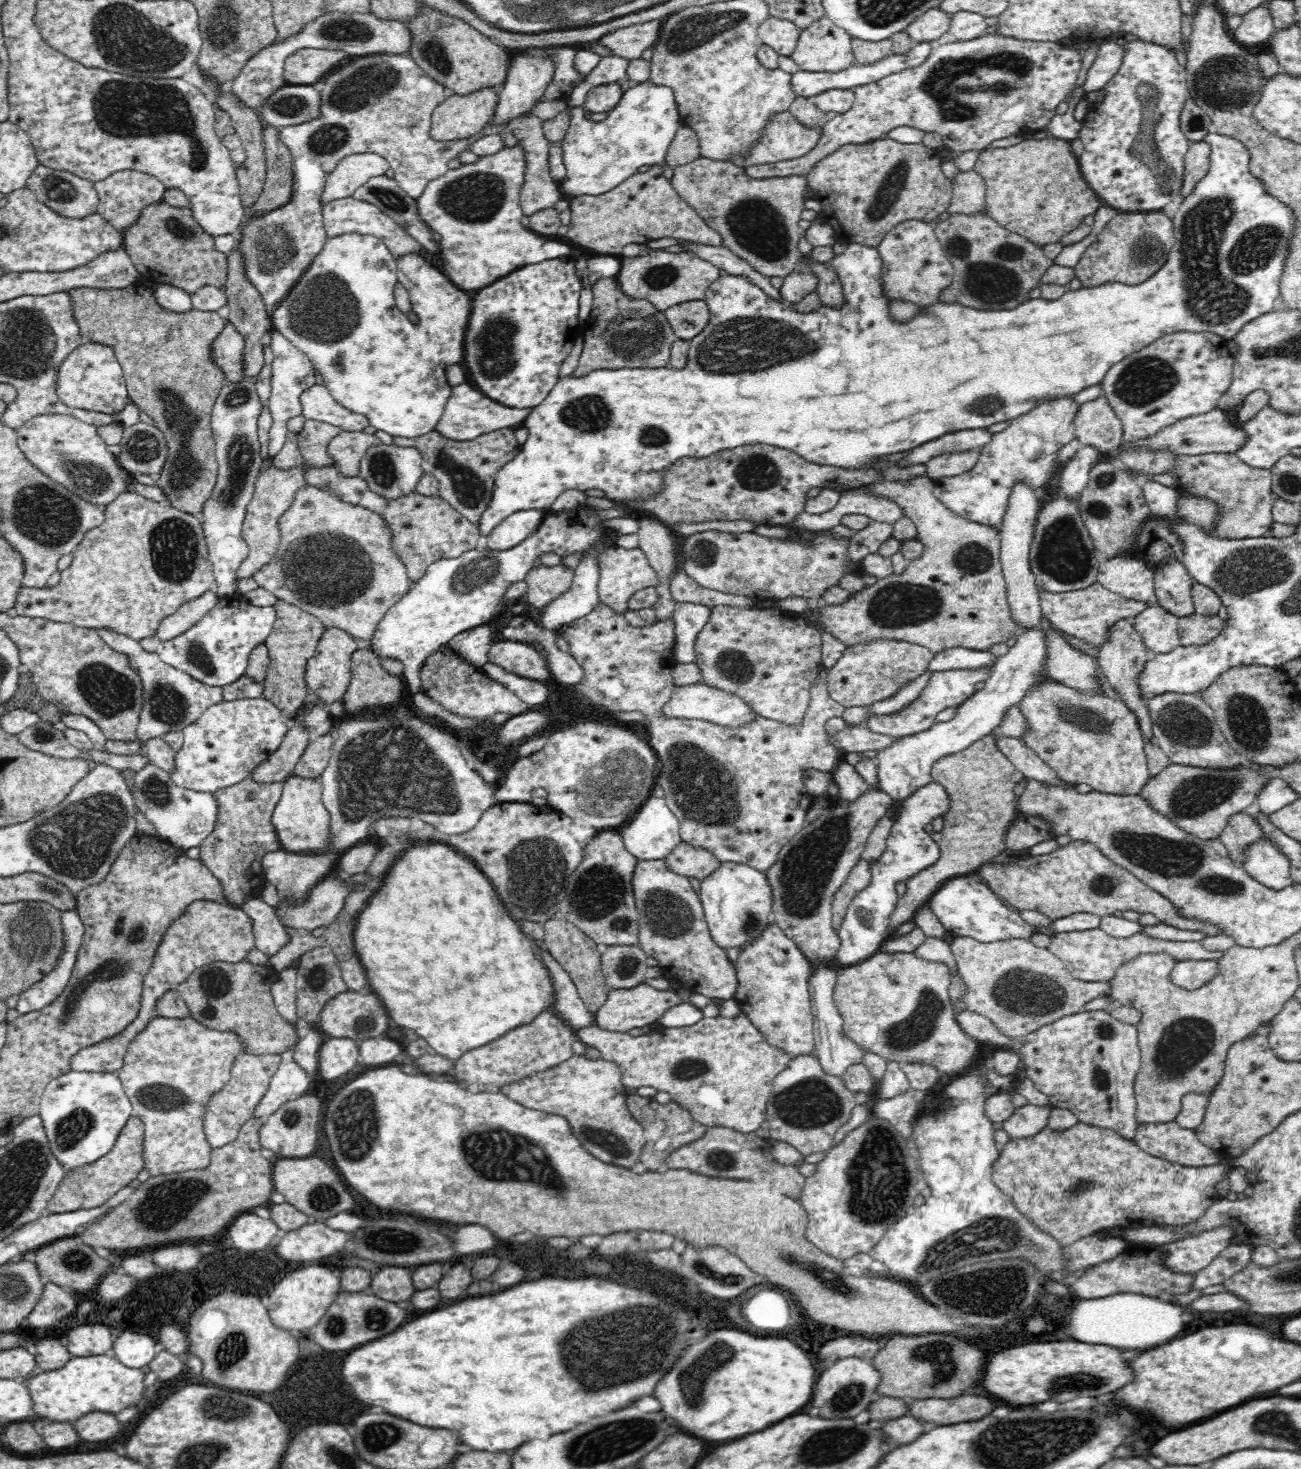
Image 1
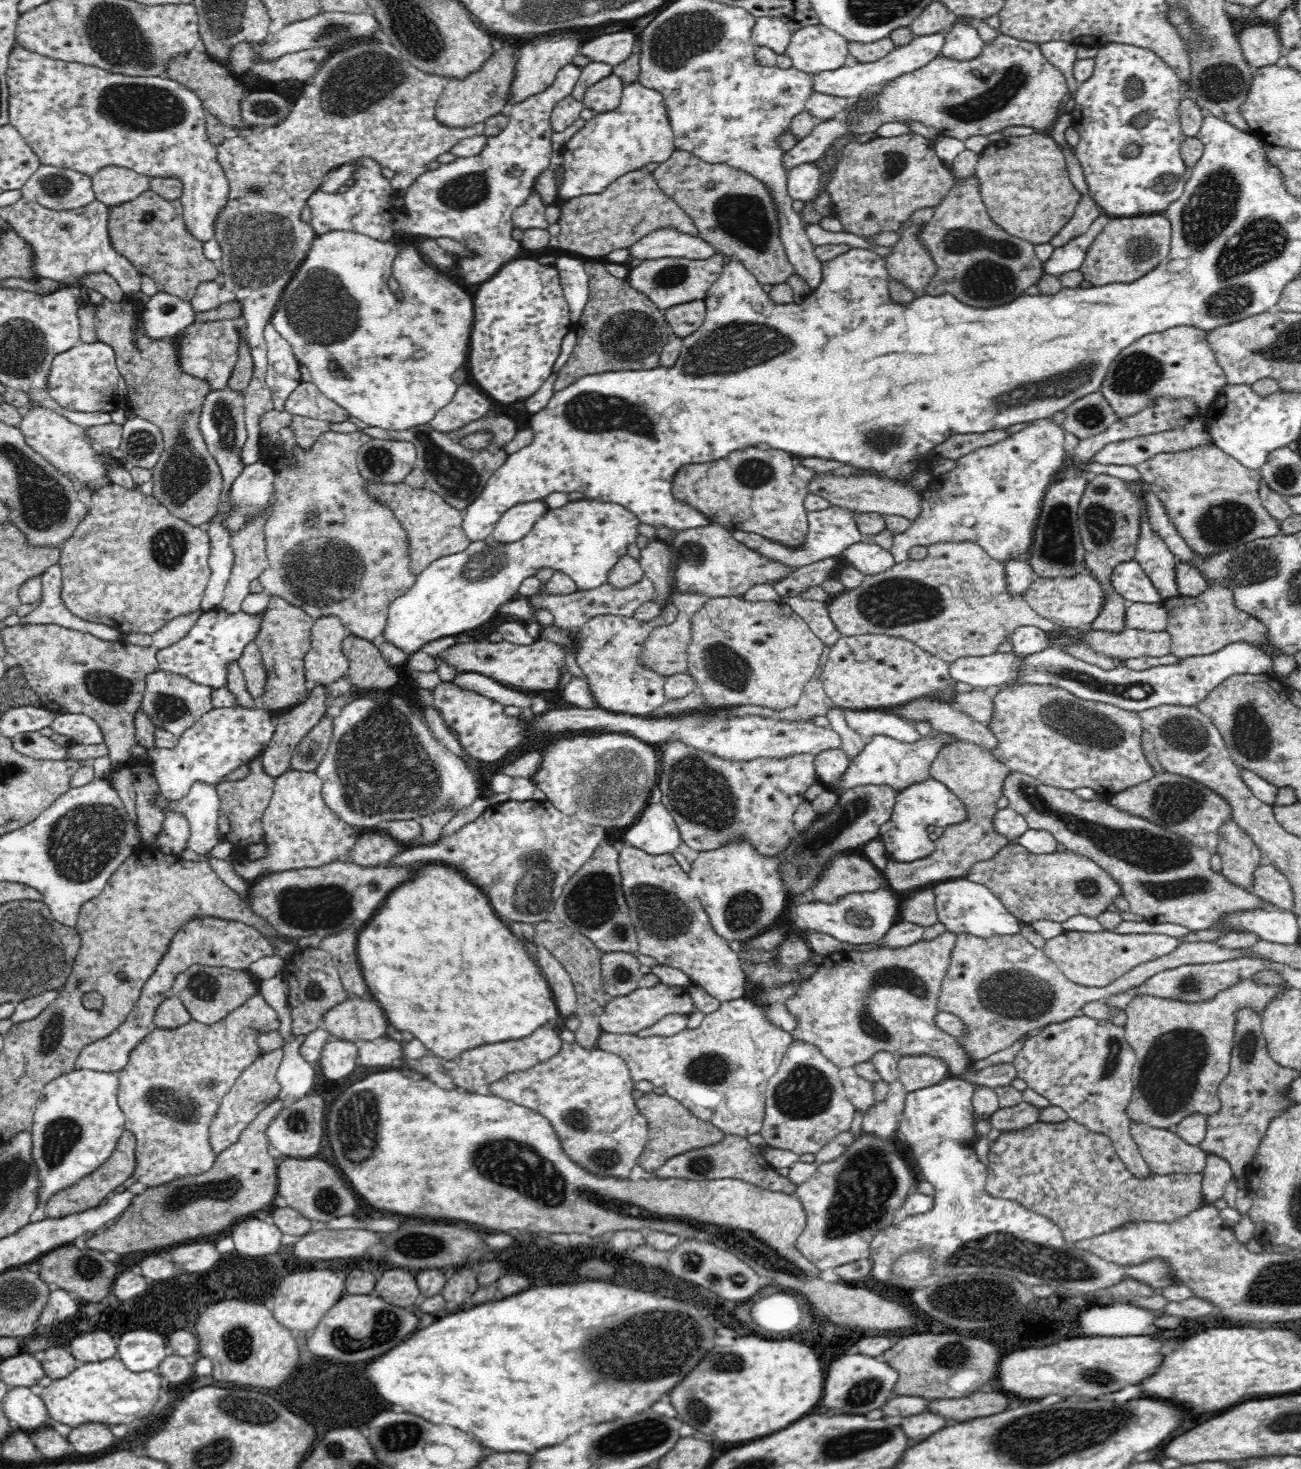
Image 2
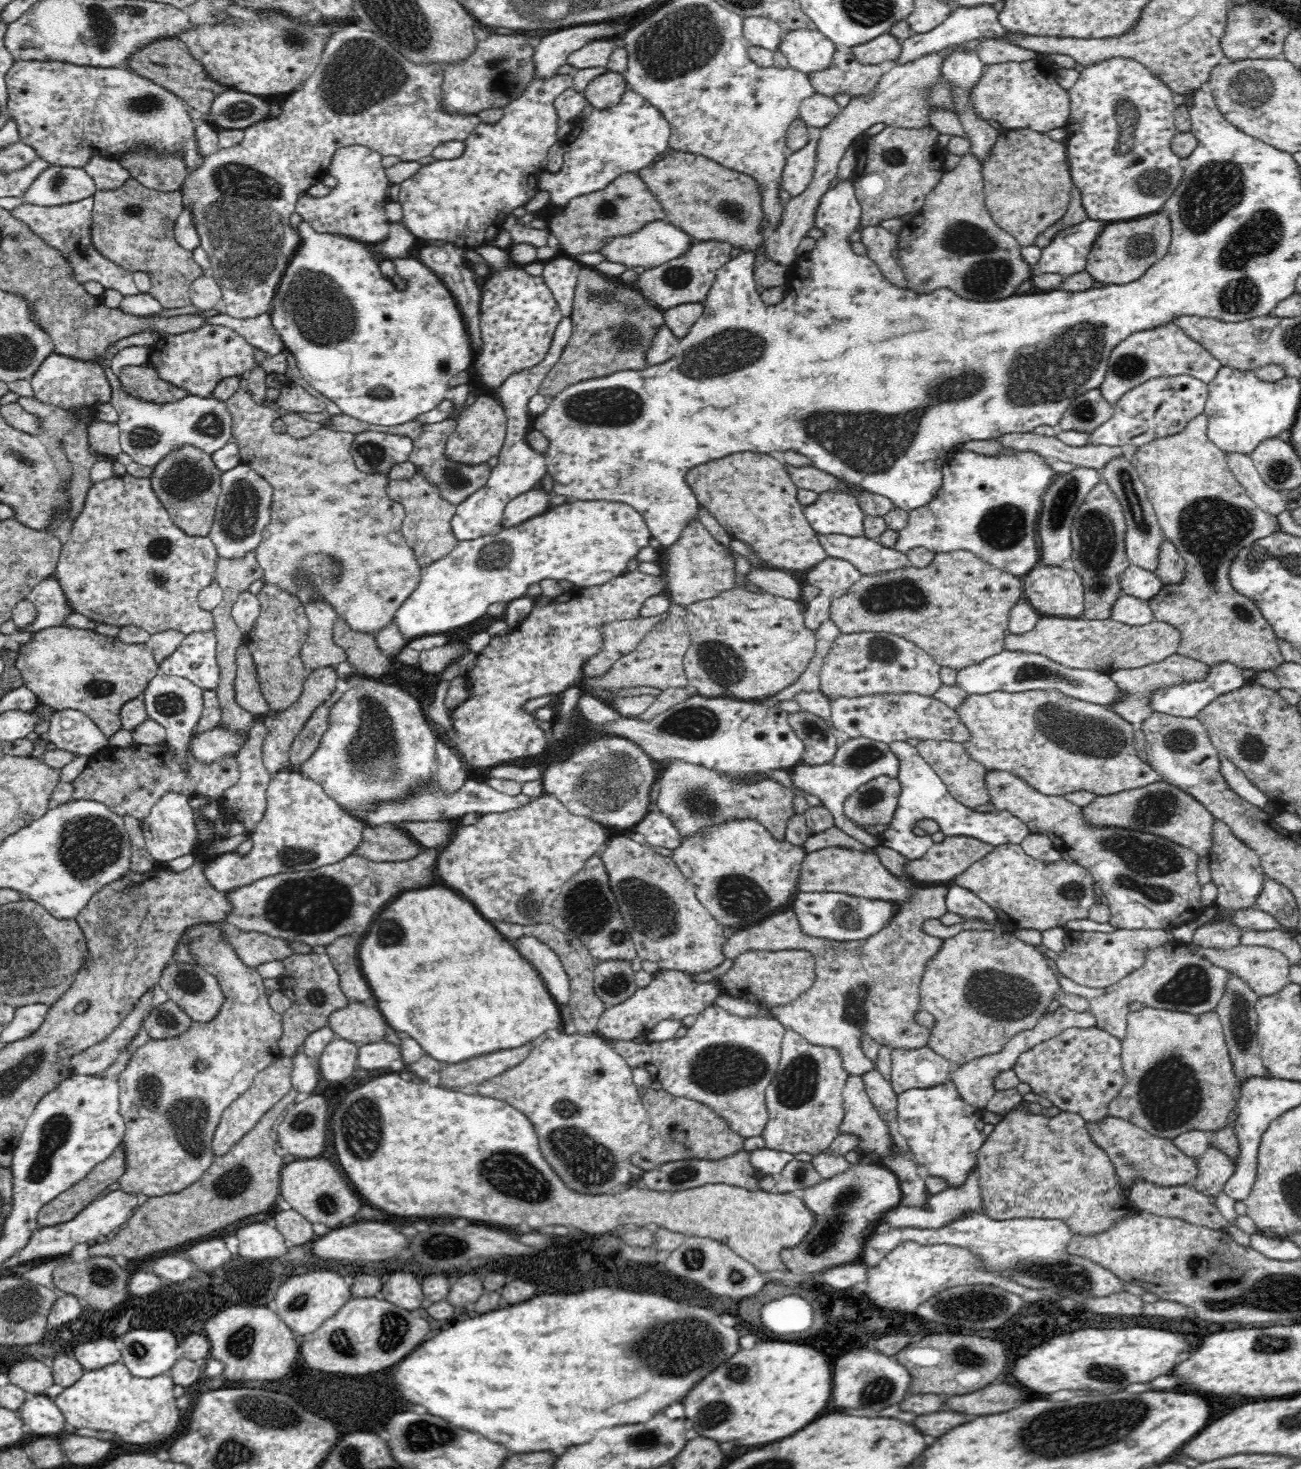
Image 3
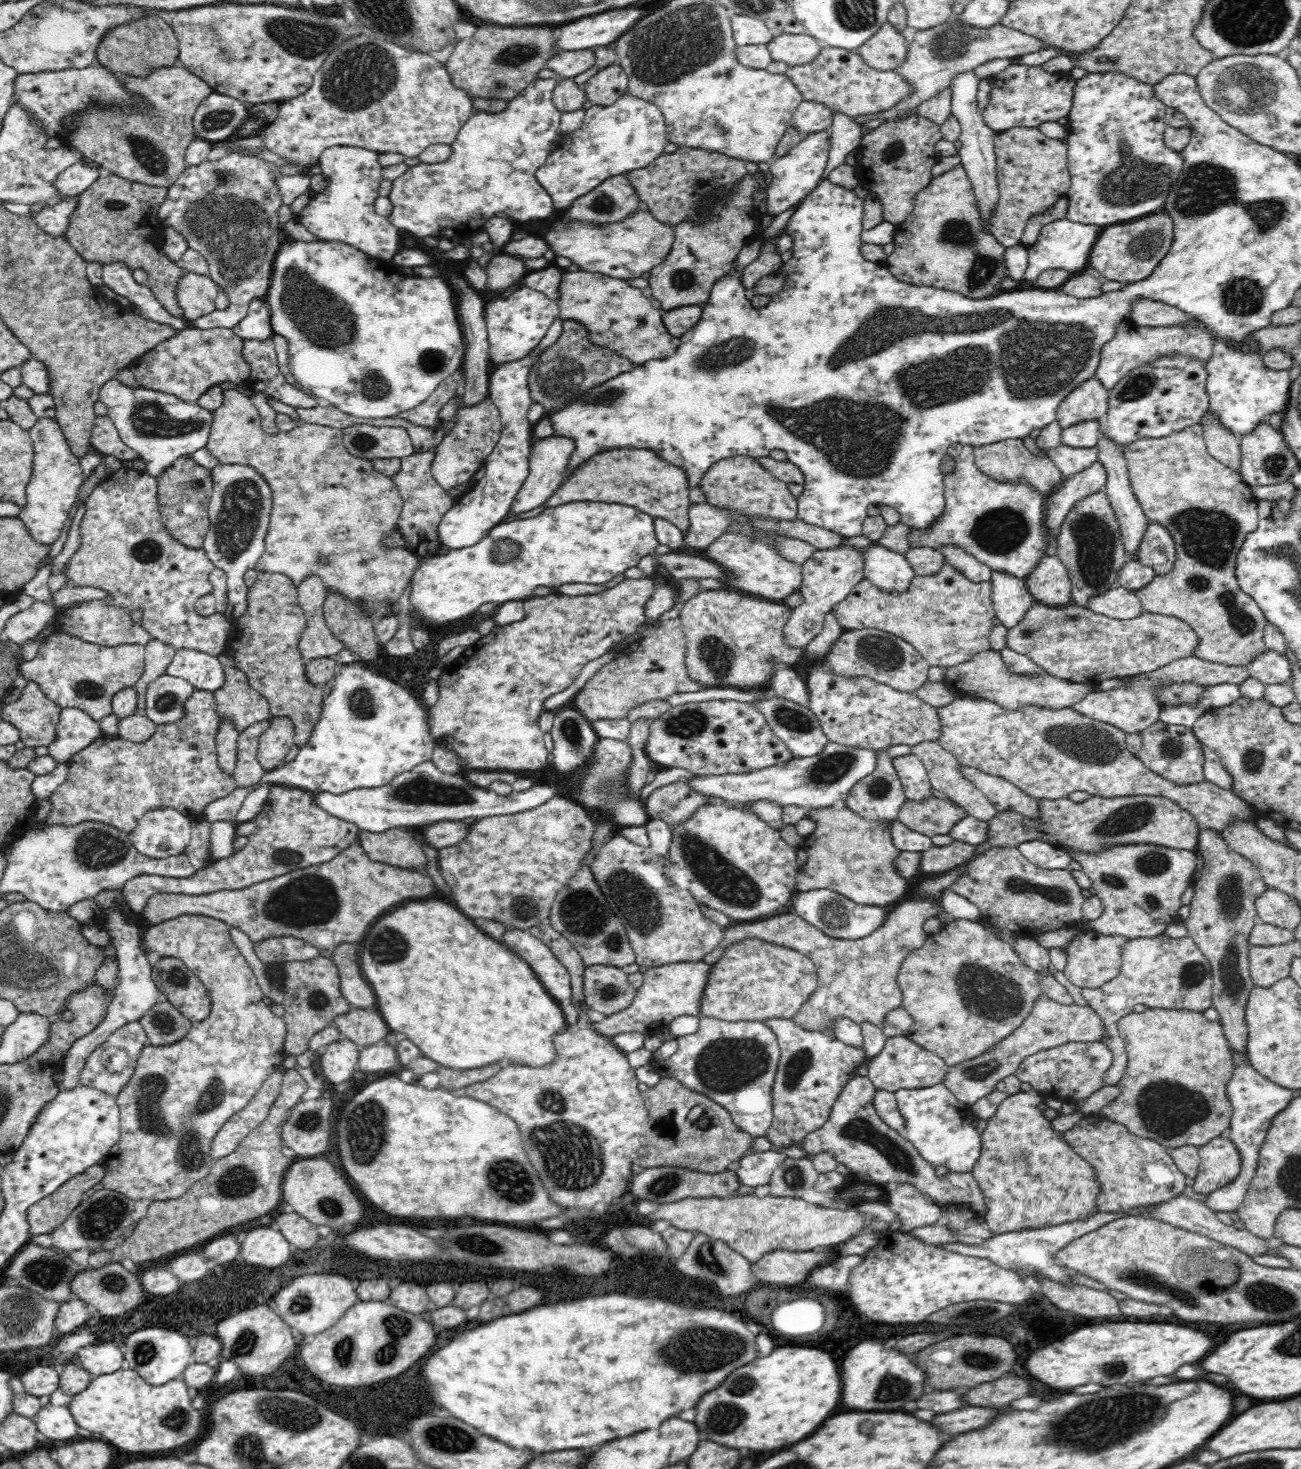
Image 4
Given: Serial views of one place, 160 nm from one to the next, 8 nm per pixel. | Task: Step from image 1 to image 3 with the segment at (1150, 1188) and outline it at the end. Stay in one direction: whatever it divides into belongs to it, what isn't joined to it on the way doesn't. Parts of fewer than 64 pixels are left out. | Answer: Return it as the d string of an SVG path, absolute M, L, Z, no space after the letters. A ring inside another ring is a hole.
M1012 1108L995 1126L993 1132L978 1149L976 1169L983 1196L983 1206L988 1216L996 1220L1006 1220L1006 1218L1054 1218L1064 1221L1074 1235L1095 1235L1111 1229L1118 1219L1138 1212L1138 1209L1129 1201L1128 1194L1123 1192L1124 1188L1121 1182L1119 1182L1116 1167L1113 1165L1110 1157L1105 1153L1103 1148L1100 1148L1092 1140L1087 1129L1087 1123L1079 1114L1062 1111L1055 1117L1046 1118L1042 1114L1034 1115L1032 1113L1024 1113L1020 1109L1016 1110Z

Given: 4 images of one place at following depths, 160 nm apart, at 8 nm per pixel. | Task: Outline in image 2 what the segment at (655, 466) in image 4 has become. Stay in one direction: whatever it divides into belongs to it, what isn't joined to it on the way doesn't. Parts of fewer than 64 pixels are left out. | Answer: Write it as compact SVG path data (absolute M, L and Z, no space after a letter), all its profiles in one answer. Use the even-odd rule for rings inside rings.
M709 523L704 527L684 530L670 542L674 544L674 550L678 554L678 566L675 567L674 576L676 585L674 588L680 589L684 593L702 593L708 595L708 597L744 596L755 585L770 584L774 586L774 584L788 578L797 569L777 560L766 558L763 554L748 548L748 546L735 539L734 533L730 529L717 523Z

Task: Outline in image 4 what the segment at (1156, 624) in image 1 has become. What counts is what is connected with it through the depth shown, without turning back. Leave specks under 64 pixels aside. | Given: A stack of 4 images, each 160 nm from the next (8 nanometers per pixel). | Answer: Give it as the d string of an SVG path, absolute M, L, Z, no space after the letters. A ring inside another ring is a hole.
M1122 587L1108 590L1100 596L1090 599L1089 609L1096 614L1118 620L1133 619L1145 612L1135 592L1130 592Z

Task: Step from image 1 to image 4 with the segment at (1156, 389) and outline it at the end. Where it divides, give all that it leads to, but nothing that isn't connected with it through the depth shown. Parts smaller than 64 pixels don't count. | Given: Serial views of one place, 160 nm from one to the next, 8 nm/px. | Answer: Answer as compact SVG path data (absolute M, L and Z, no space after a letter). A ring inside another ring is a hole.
M1134 322L1126 326L1122 323L1117 328L1116 336L1102 347L1096 378L1110 392L1118 382L1136 367L1149 365L1162 357L1186 355L1188 359L1198 359L1202 365L1206 366L1208 361L1211 361L1214 343L1215 341L1210 337L1210 333L1206 333L1206 327L1202 323L1195 327L1145 327L1137 326Z

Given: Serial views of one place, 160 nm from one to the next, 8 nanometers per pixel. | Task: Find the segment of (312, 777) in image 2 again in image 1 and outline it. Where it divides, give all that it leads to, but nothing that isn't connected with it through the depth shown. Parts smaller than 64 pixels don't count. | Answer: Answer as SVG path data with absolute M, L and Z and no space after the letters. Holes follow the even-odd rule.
M290 776L283 783L283 793L274 809L272 824L283 850L288 852L320 852L330 836L330 815L322 802L321 781Z

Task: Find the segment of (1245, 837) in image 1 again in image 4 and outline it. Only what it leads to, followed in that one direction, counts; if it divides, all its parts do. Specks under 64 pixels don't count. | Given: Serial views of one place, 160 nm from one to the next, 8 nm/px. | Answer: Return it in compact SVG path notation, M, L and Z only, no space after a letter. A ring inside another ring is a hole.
M1211 828L1203 829L1199 834L1199 841L1195 853L1198 856L1197 869L1194 871L1192 884L1195 885L1196 894L1191 901L1192 909L1187 918L1182 922L1189 938L1204 953L1212 966L1213 978L1213 1006L1218 1012L1224 1036L1228 1041L1231 1051L1236 1051L1238 1058L1247 1058L1248 1025L1245 1021L1245 1010L1250 1002L1250 994L1254 988L1249 971L1249 935L1257 922L1256 899L1268 888L1265 880L1261 877L1257 866L1242 856L1239 852L1232 850L1221 835L1220 830Z

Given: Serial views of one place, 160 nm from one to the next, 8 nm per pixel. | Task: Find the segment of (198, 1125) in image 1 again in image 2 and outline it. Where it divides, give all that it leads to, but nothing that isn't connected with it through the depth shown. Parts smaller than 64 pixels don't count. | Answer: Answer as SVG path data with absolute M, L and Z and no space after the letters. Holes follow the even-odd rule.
M258 994L254 998L245 1000L242 1006L236 1007L236 1010L229 1012L221 1021L211 1025L205 1025L198 1022L186 1022L178 1028L154 1028L150 1034L146 1034L142 1040L136 1046L134 1050L130 1053L129 1062L127 1066L119 1072L119 1089L117 1092L117 1099L122 1112L125 1114L125 1128L131 1130L135 1137L137 1138L136 1147L136 1170L134 1171L133 1177L136 1178L140 1184L144 1184L146 1187L158 1186L158 1184L166 1184L176 1178L182 1178L182 1176L196 1176L196 1174L204 1174L208 1172L214 1166L215 1158L217 1152L210 1146L210 1141L208 1140L208 1132L212 1119L224 1098L224 1094L234 1086L234 1082L240 1072L246 1069L248 1066L252 1065L252 1060L258 1058L262 1054L260 1049L258 1049L258 1043L256 1043L256 1034L258 1030L272 1030L272 1028L279 1028L280 1021L276 1016L276 1011L268 1005L265 999Z

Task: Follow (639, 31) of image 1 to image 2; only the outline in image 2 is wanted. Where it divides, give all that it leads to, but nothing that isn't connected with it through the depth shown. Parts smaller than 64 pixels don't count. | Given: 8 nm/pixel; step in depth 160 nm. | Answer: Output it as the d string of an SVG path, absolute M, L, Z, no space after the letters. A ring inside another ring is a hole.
M628 28L626 31L604 34L585 41L579 53L591 58L594 62L605 62L615 67L628 60L639 40L639 29Z

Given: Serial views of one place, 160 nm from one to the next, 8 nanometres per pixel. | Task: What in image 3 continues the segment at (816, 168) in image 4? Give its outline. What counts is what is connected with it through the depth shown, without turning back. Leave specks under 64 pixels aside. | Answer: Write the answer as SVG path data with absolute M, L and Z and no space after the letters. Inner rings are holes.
M809 140L800 150L789 152L783 172L783 186L793 197L801 195L810 184L815 168L818 141Z

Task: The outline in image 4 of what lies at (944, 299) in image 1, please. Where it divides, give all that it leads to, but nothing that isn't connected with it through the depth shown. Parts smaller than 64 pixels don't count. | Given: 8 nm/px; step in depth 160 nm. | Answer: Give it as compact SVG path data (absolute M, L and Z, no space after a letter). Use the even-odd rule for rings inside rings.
M962 164L952 170L934 177L928 186L916 194L916 204L910 216L896 225L892 244L894 252L887 256L882 264L898 281L914 286L931 286L958 292L971 299L988 298L1003 292L999 284L1008 277L1006 268L1006 250L987 228L981 218L973 184Z

